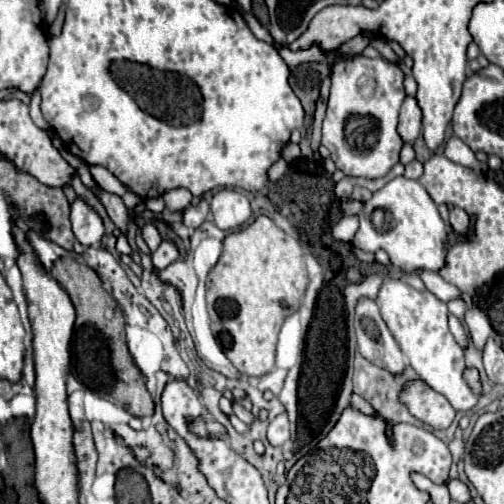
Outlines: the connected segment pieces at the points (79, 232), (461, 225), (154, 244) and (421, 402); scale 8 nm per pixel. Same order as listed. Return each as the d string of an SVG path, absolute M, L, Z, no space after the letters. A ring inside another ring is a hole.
M77 199L71 205L71 225L73 225L73 233L77 241L85 247L99 243L105 233L99 215L89 205L85 205L81 199Z
M453 207L453 209L449 211L449 225L451 225L451 229L453 229L457 235L469 235L471 219L469 219L469 215L467 215L465 209Z
M147 223L147 225L143 227L141 235L143 235L143 241L147 243L147 247L149 247L151 251L155 251L155 249L159 247L159 243L161 243L161 237L159 237L159 231L155 229L155 225Z
M421 379L407 381L399 393L399 401L413 417L431 425L433 429L447 429L455 419L455 409L449 405L447 397L433 391Z

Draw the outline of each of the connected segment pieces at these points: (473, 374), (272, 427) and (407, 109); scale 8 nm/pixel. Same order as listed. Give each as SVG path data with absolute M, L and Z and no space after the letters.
M467 367L465 373L463 373L463 379L465 379L465 383L473 389L475 395L481 395L481 381L479 381L479 371L477 371L477 369Z
M277 415L271 423L269 423L269 429L267 429L267 441L275 447L283 445L285 441L289 441L289 421L287 421L287 415Z
M405 97L403 107L401 107L401 115L399 115L399 135L403 137L405 143L413 143L419 137L421 121L423 121L423 113L421 113L417 99Z

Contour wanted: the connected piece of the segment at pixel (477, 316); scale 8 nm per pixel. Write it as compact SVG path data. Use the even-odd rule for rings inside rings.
M469 309L465 313L465 323L467 323L467 329L469 329L469 337L475 345L475 349L483 351L489 335L493 333L491 329L491 323L489 323L489 317L481 311L481 309Z

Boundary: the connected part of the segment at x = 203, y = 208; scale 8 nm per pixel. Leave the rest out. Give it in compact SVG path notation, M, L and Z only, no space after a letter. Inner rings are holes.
M201 199L199 203L195 205L189 205L185 211L183 211L183 223L187 227L199 227L203 221L209 219L209 203L205 199Z

